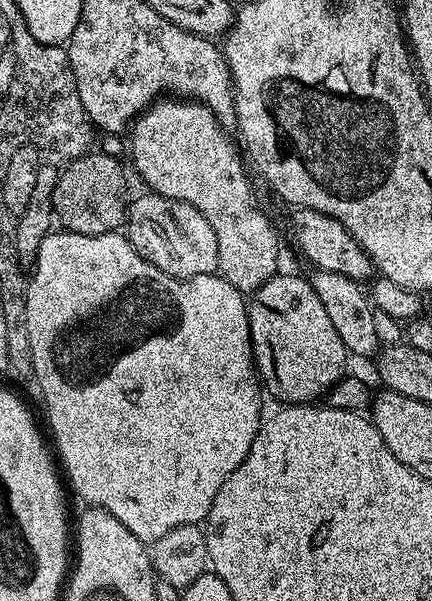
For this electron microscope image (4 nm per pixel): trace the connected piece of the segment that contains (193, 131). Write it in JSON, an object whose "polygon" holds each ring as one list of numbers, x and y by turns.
{"polygon":[[183,97,161,98,137,115,130,128,132,163,136,166,137,173,144,178,144,183,148,186,145,188,151,194,186,201,194,205,194,209,198,209,198,213,202,213,206,221,210,221,210,229,214,229,214,237,218,237,218,273,238,290,251,293,266,285,266,281,273,279,281,270,280,239,252,192,252,183,248,180,249,168,241,152,238,147,236,152,235,145,228,140,228,135,223,130,227,131,212,110,203,103]]}

